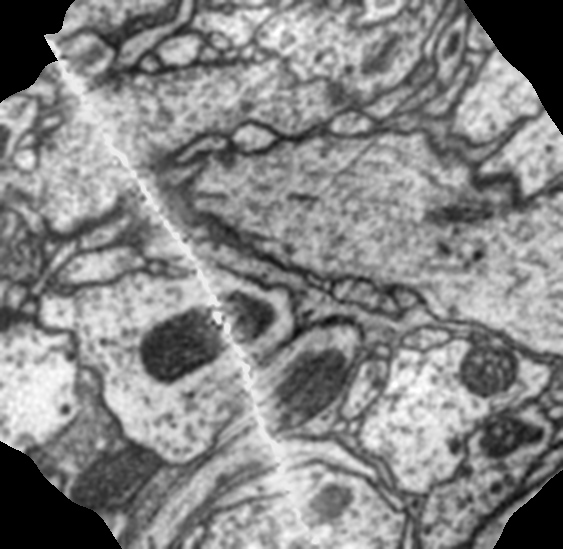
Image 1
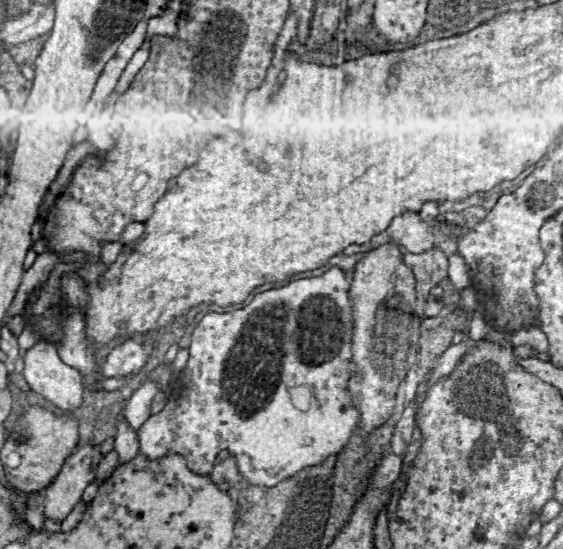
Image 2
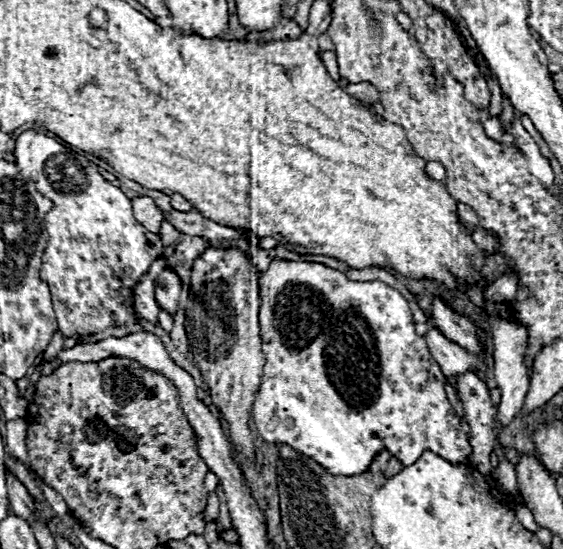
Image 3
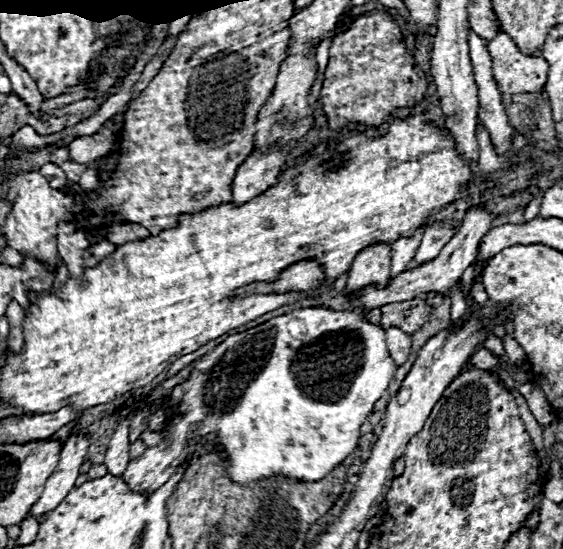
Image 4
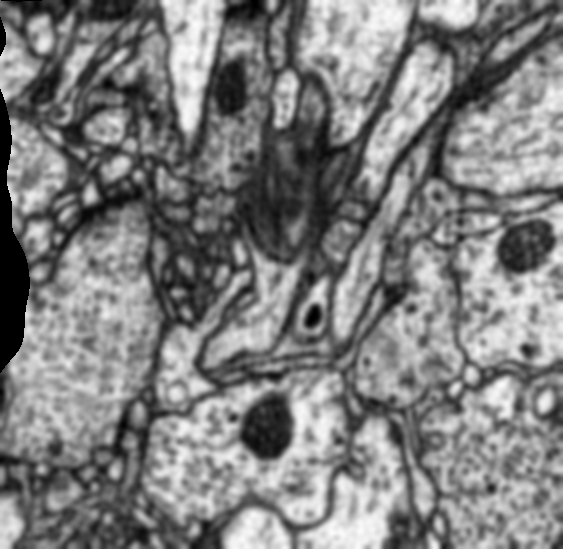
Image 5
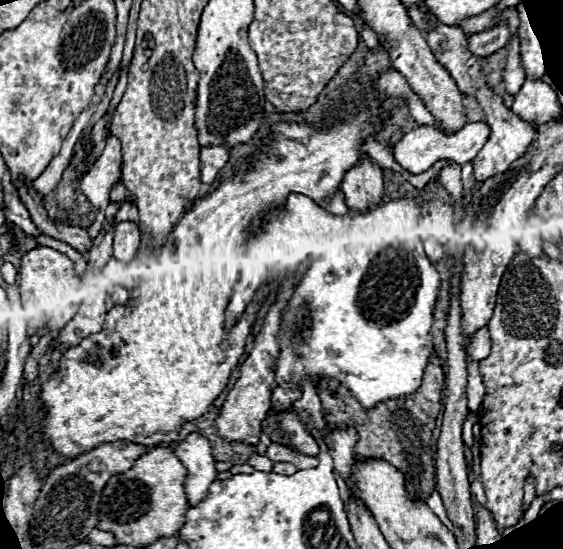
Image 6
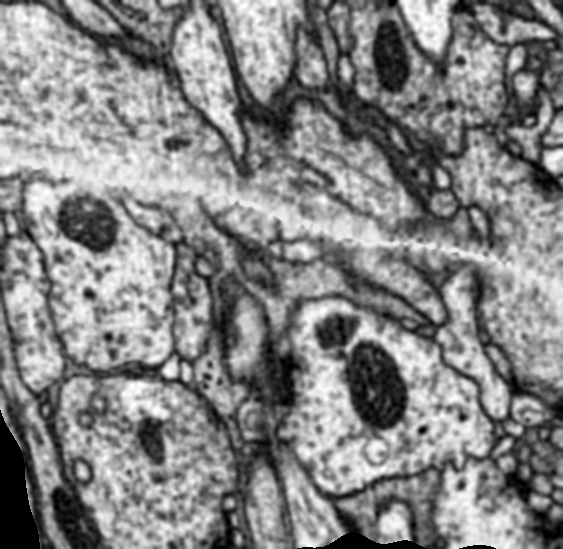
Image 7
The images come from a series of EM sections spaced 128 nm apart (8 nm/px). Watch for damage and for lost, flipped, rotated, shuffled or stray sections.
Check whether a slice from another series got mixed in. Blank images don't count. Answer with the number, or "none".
none

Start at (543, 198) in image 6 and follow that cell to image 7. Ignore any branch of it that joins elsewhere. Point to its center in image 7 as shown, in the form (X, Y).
(23, 285)

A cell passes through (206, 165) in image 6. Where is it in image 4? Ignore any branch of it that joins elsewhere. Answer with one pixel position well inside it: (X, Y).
(261, 172)

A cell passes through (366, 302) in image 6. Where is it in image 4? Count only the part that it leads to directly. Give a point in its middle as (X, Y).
(277, 395)

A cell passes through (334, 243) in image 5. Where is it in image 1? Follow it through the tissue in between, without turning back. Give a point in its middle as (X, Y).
(367, 295)

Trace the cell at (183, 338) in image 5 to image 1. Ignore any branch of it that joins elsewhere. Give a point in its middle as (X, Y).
(99, 268)

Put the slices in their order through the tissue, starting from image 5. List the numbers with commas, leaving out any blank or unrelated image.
5, 7, 1, 3, 2, 4, 6

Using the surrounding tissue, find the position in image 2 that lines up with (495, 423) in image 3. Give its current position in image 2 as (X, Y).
(107, 435)

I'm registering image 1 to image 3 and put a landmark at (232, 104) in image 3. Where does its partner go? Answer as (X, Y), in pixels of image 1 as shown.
(445, 200)

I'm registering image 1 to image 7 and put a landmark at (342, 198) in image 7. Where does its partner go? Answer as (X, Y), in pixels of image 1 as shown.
(310, 208)

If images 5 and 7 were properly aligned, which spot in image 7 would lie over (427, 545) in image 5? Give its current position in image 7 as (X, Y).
(235, 533)

